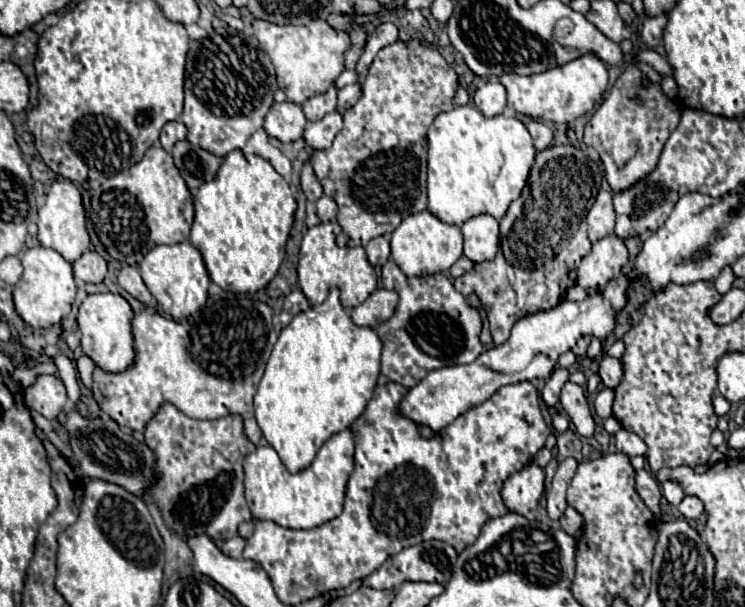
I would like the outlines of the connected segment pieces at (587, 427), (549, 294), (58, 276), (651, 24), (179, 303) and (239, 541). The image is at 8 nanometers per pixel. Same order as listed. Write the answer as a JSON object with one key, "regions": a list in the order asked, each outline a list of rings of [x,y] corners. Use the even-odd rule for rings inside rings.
{"regions":[[[[567,381],[561,389],[561,395],[559,395],[559,403],[561,407],[565,409],[567,417],[571,417],[575,429],[583,435],[583,437],[591,437],[595,433],[595,422],[591,417],[591,411],[589,411],[589,403],[585,397],[585,391]]],[[[551,145],[537,153],[533,169],[529,173],[529,193],[523,193],[523,213],[515,223],[501,223],[501,255],[493,261],[475,263],[471,271],[453,281],[461,295],[475,293],[485,309],[493,343],[501,345],[509,339],[509,331],[517,319],[523,315],[551,309],[565,299],[569,285],[575,285],[579,261],[591,251],[591,241],[587,239],[587,211],[599,193],[599,183],[603,171],[599,163],[587,157],[579,147],[573,145]]],[[[47,247],[27,249],[21,255],[21,261],[23,261],[23,275],[21,275],[21,281],[17,281],[13,287],[15,309],[27,325],[49,329],[51,325],[67,317],[71,311],[75,291],[77,291],[71,265],[57,251],[51,251]]],[[[667,15],[645,19],[643,29],[641,29],[641,41],[649,49],[655,49],[663,41],[663,29],[665,29],[665,25],[667,25]]],[[[177,243],[177,245],[157,245],[153,247],[141,261],[139,273],[143,275],[143,281],[147,283],[147,289],[151,295],[155,295],[157,303],[163,307],[165,313],[169,313],[173,319],[185,319],[191,313],[195,313],[203,303],[207,301],[207,289],[209,289],[209,273],[205,269],[201,253],[189,243]]],[[[235,535],[235,537],[231,537],[229,541],[223,543],[221,551],[223,551],[225,555],[229,555],[229,557],[239,559],[239,557],[243,555],[243,547],[245,547],[245,539],[243,539],[241,535]]]]}

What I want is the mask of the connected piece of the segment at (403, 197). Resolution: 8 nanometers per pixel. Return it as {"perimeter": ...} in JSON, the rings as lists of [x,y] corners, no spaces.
{"perimeter":[[[419,39],[395,41],[375,55],[363,83],[363,97],[345,111],[343,129],[337,133],[333,145],[311,155],[311,165],[323,193],[339,205],[339,247],[365,247],[377,235],[379,225],[395,229],[407,215],[427,209],[427,127],[439,113],[453,109],[457,85],[453,67],[433,45],[423,45]]]}

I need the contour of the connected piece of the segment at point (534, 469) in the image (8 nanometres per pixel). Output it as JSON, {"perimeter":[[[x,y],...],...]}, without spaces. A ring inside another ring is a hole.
{"perimeter":[[[535,463],[523,467],[521,471],[509,475],[501,487],[503,503],[509,507],[509,511],[527,515],[531,509],[537,507],[541,495],[543,495],[543,481],[545,473]]]}

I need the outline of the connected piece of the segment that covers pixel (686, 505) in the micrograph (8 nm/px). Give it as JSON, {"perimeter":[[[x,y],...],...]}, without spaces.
{"perimeter":[[[685,495],[683,501],[677,505],[677,509],[685,515],[685,519],[699,519],[699,515],[703,513],[703,501],[699,497]]]}

